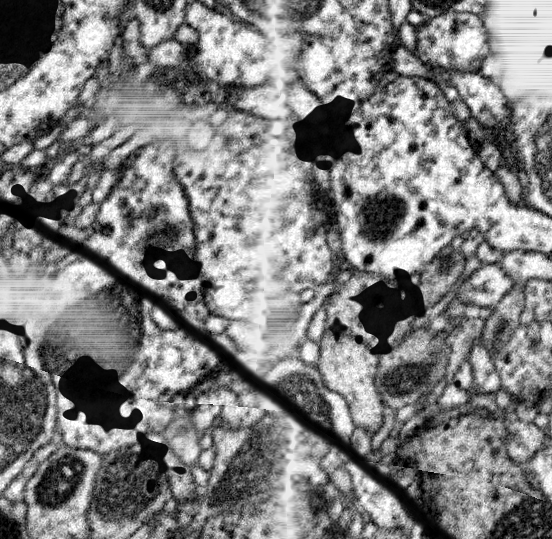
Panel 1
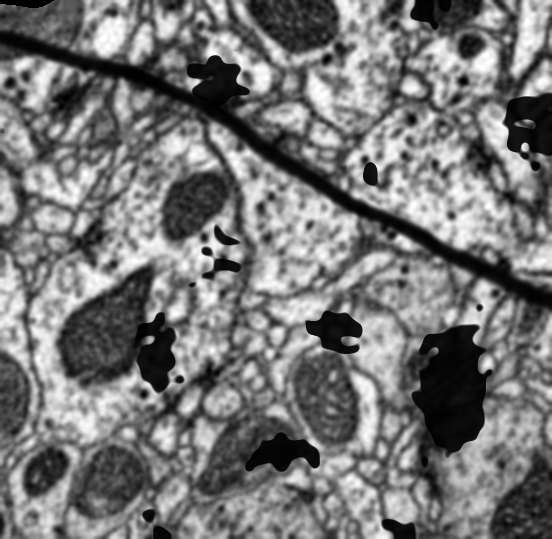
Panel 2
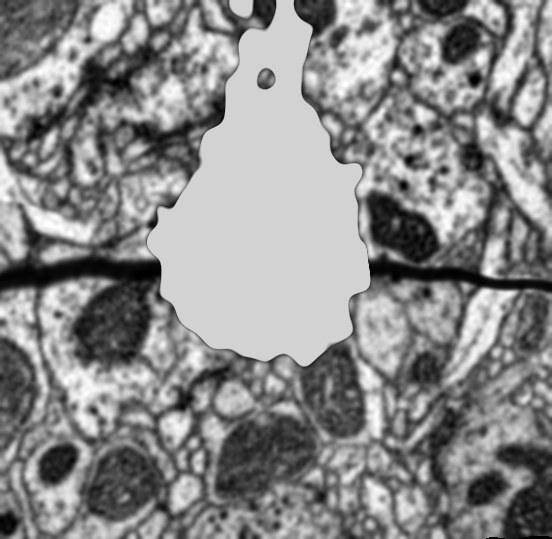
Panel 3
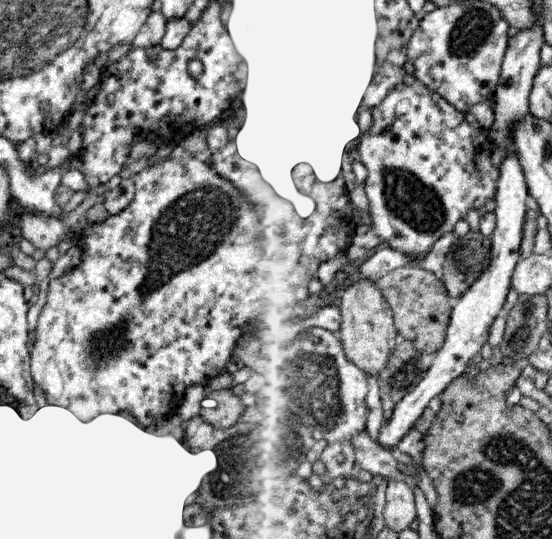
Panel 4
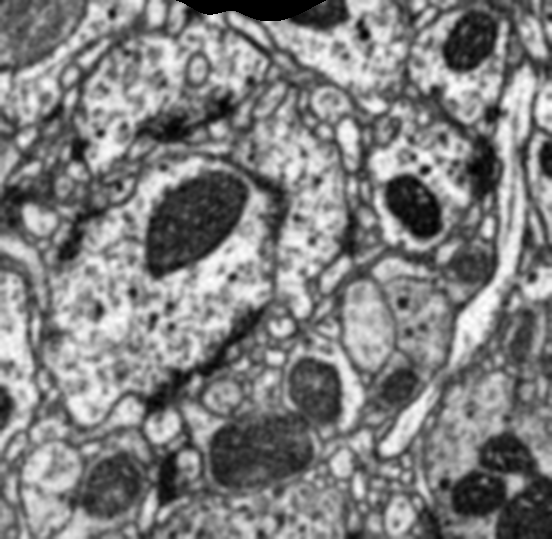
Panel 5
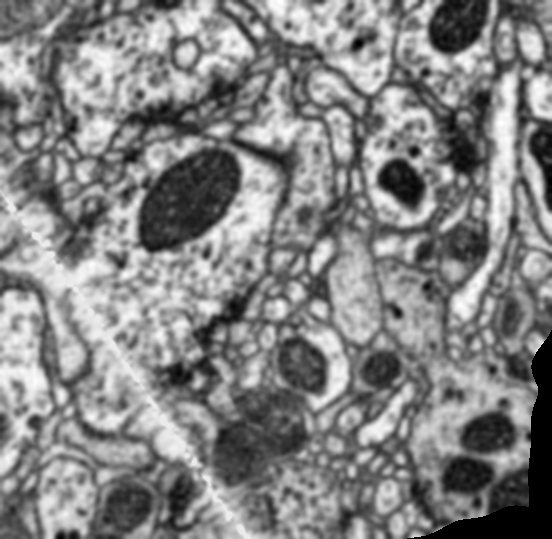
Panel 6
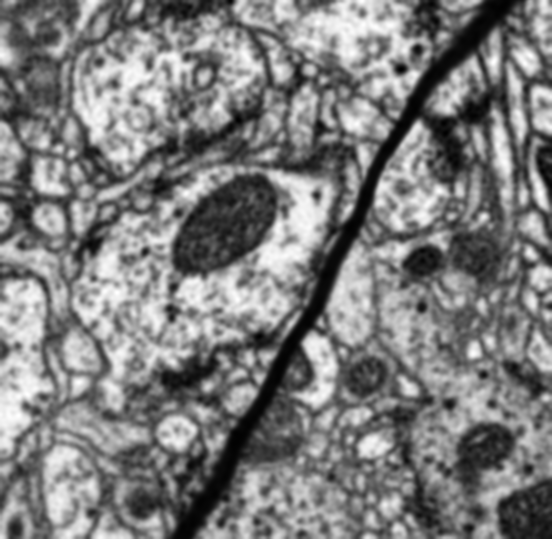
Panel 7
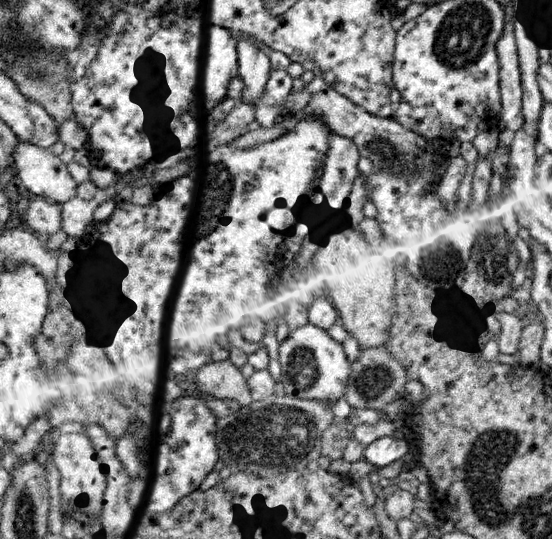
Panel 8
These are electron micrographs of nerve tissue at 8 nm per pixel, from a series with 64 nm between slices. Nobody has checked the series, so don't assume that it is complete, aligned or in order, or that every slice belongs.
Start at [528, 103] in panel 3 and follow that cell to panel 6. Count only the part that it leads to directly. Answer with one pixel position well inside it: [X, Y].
[543, 96]

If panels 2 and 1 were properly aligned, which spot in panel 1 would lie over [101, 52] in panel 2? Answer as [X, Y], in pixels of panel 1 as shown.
[87, 51]

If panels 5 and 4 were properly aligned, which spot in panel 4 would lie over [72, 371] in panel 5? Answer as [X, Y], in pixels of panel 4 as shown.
[73, 380]

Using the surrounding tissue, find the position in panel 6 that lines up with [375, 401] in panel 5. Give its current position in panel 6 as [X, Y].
[363, 382]

